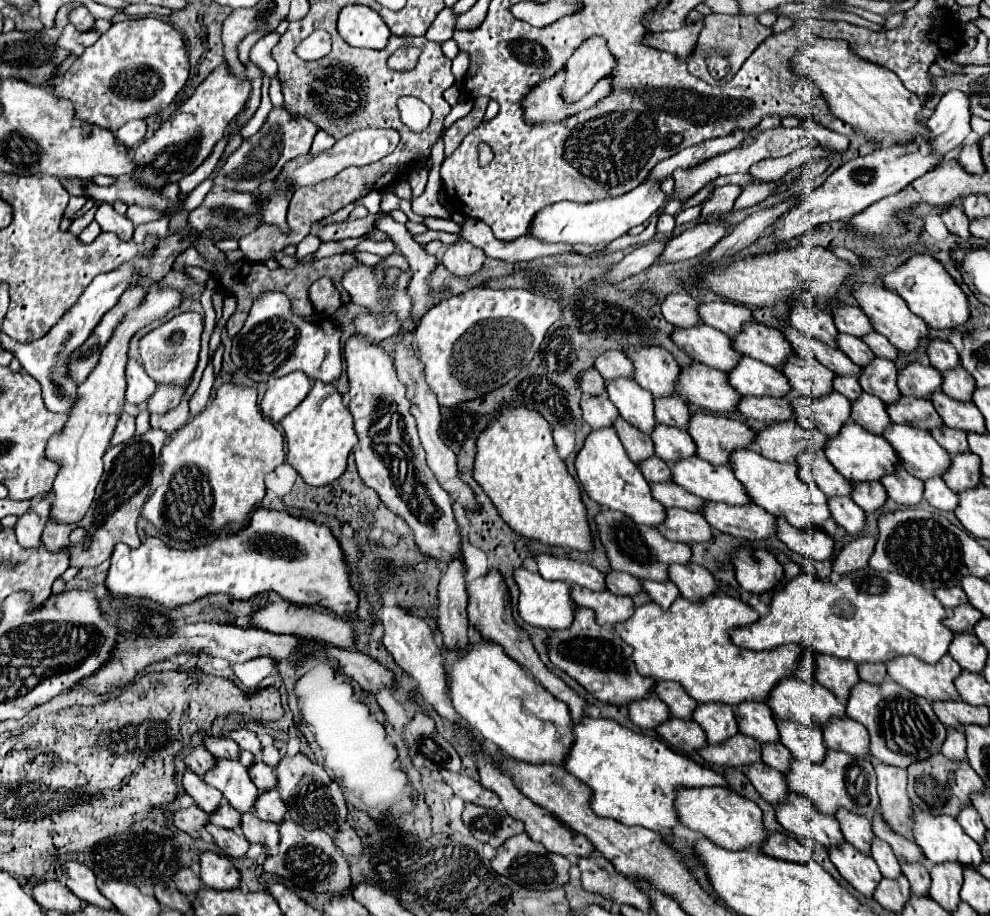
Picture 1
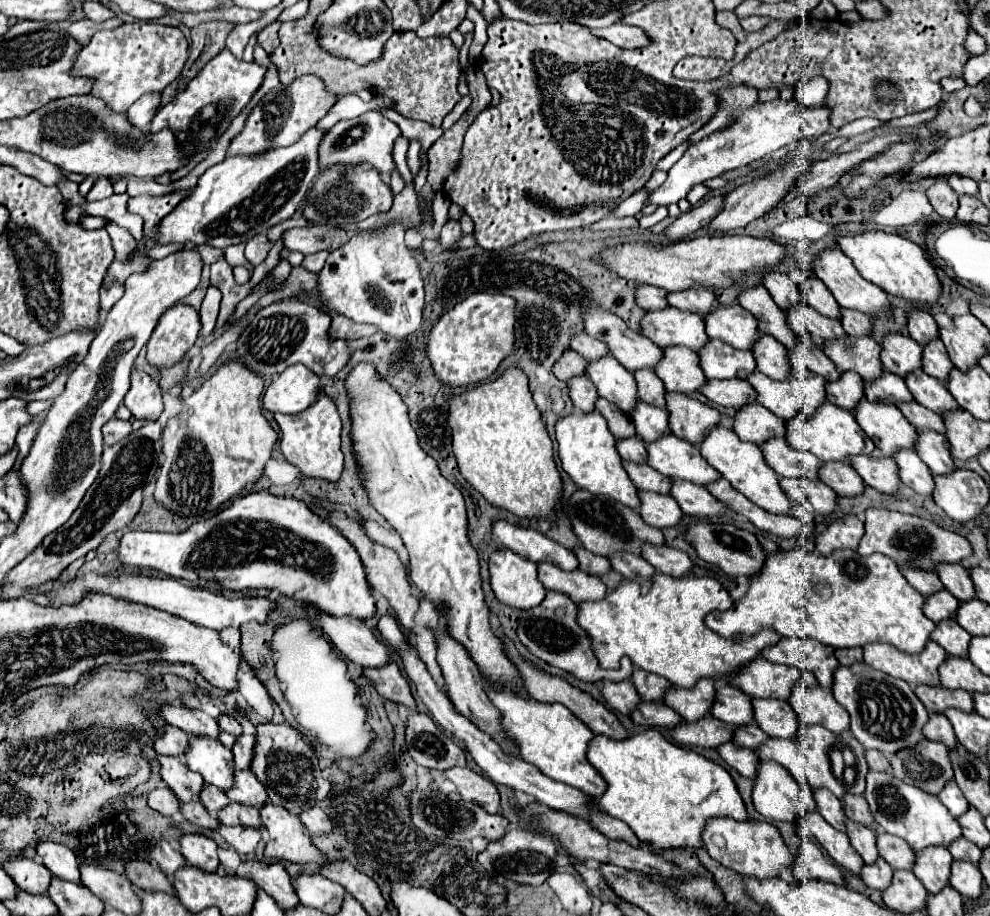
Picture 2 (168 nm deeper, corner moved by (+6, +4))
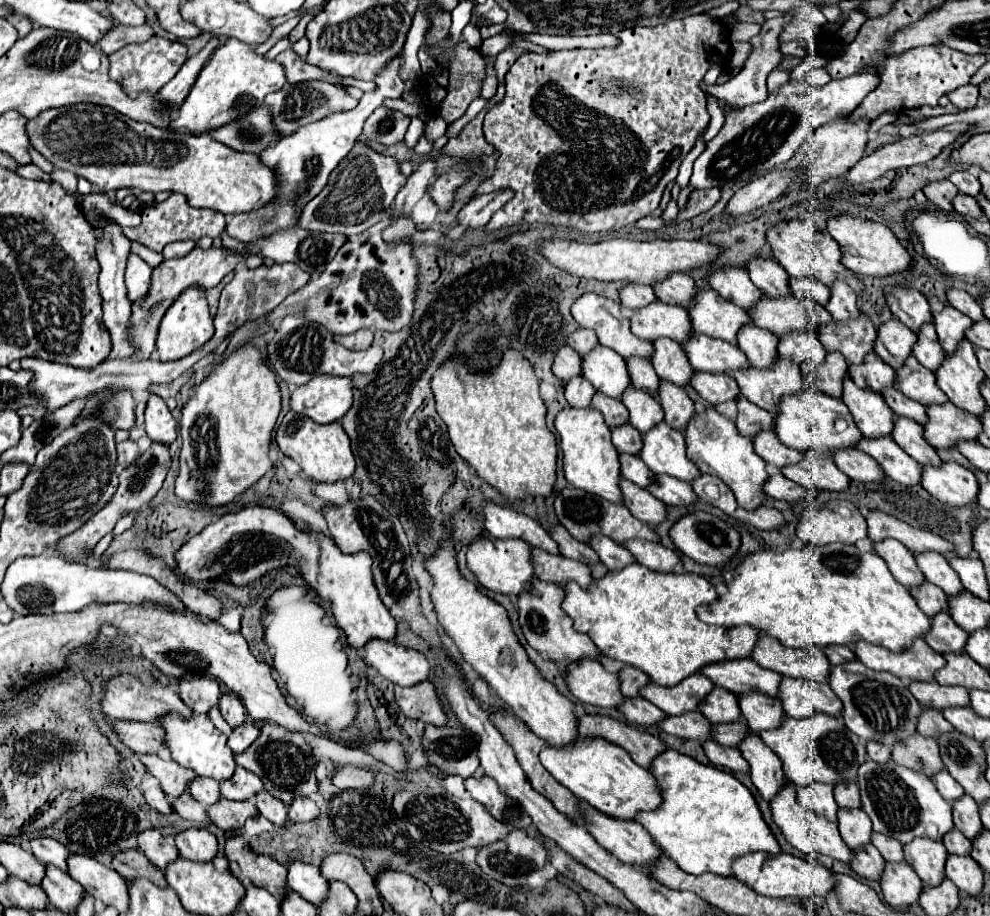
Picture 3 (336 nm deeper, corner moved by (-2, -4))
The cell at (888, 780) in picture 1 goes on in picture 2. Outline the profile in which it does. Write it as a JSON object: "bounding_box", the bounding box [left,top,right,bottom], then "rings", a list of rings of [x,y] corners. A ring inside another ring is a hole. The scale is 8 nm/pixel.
{"bounding_box":[866,751,890,771],"rings":[[[866,751],[866,761],[872,771],[890,771],[890,763],[882,751]]]}

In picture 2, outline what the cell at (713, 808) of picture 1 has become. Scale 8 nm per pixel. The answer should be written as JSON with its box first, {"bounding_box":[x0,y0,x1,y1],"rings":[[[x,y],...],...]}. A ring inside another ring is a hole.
{"bounding_box":[704,817,796,879],"rings":[[[728,817],[710,819],[704,829],[704,847],[706,847],[708,855],[712,859],[716,859],[718,863],[722,863],[724,867],[728,867],[740,875],[756,877],[756,879],[780,877],[780,873],[784,869],[792,869],[794,861],[796,861],[794,855],[790,853],[790,849],[786,847],[780,831],[774,825],[760,823],[760,821],[738,823]]]}

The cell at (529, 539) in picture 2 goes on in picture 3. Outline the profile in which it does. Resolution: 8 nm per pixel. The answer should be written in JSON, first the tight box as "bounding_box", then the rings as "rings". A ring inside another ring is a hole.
{"bounding_box":[484,503,560,555],"rings":[[[486,503],[484,505],[484,527],[496,539],[522,539],[532,547],[538,547],[550,555],[560,555],[558,543],[548,531],[524,513]]]}

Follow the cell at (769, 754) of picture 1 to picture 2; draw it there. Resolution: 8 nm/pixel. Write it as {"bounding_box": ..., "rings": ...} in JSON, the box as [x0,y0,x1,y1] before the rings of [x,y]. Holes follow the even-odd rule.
{"bounding_box":[734,723,768,749],"rings":[[[750,723],[746,727],[736,727],[736,739],[734,743],[740,747],[748,747],[748,749],[758,749],[762,741],[766,741],[768,735],[764,735],[764,731],[756,725]]]}

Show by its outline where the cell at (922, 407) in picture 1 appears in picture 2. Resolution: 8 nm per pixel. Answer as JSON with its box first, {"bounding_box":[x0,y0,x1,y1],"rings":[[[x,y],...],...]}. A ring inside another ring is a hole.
{"bounding_box":[864,371,912,403],"rings":[[[884,371],[876,383],[866,383],[864,385],[864,397],[868,401],[886,401],[886,403],[902,403],[902,401],[912,401],[912,395],[904,383],[902,377],[892,375],[890,371]]]}

